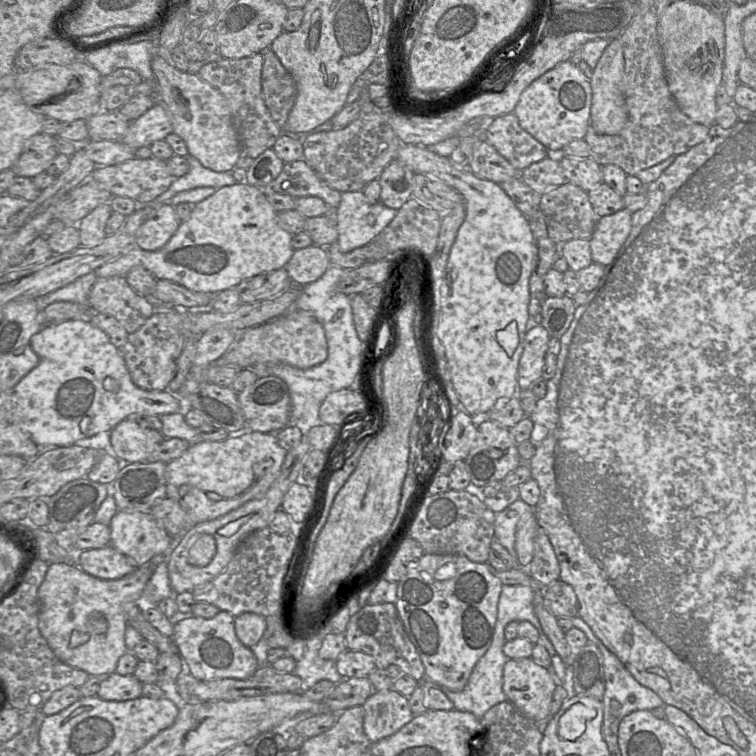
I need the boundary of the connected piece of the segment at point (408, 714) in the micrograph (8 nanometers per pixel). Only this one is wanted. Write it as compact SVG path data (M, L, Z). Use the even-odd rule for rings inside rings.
M374 691L362 705L363 731L371 743L389 737L413 718L408 698L395 691Z

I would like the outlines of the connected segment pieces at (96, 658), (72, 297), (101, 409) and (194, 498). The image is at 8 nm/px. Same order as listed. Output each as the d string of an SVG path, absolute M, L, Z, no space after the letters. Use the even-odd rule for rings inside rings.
M173 538L167 552L156 555L147 563L138 566L132 573L115 580L96 578L84 572L76 564L51 563L38 589L38 628L46 639L54 655L63 663L85 671L89 676L112 674L119 658L127 651L125 645L126 617L124 604L141 602L142 592L156 567L168 557L176 547L178 538Z
M90 272L63 288L35 299L39 311L44 310L48 305L55 302L73 302L89 305L89 295L96 279L95 273Z
M67 320L58 325L42 328L38 333L34 334L30 338L30 346L38 355L39 364L14 386L14 388L12 389L12 400L16 423L18 423L19 426L24 431L26 431L33 439L33 441L40 447L40 452L42 448L72 446L78 440L90 438L99 432L111 431L118 423L128 418L128 416L130 416L131 414L160 416L171 413L182 413L183 415L185 415L187 412L187 408L191 408L186 407L184 401L177 394L174 394L168 390L144 390L137 387L131 379L125 360L120 350L111 343L109 336L103 330L94 326L90 322L85 322L82 320Z
M250 431L240 437L222 441L202 441L190 444L178 458L166 464L165 480L167 497L181 505L186 512L186 530L195 524L221 517L244 503L263 496L278 477L288 451L282 448L275 433Z

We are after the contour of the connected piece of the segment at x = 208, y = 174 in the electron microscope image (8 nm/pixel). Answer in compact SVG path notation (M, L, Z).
M187 155L186 158L189 162L189 171L184 176L174 179L167 191L158 196L153 202L138 207L157 208L163 203L169 203L176 194L197 187L214 187L218 189L237 183L232 171L216 172L204 167L191 155Z

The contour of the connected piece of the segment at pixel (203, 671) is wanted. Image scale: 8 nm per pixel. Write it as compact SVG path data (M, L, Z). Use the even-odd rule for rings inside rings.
M227 611L210 619L193 616L174 624L172 639L179 655L188 665L191 675L202 681L217 679L247 679L258 669L252 650L244 646L236 636L235 617Z

